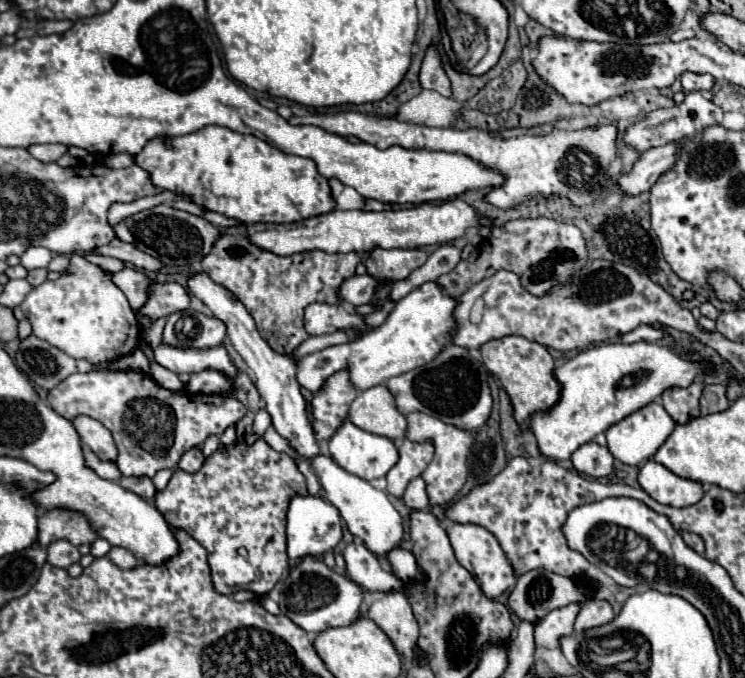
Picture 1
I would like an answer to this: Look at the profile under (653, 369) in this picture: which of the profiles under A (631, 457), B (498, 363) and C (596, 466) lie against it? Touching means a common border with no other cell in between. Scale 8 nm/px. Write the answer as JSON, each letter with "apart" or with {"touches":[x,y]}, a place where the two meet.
{"A":{"touches":[631,413]},"B":{"touches":[556,402]},"C":{"touches":[580,446]}}

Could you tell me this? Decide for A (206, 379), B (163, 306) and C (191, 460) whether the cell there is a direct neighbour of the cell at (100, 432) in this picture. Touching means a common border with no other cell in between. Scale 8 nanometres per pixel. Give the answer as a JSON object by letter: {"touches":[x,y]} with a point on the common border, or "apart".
{"A":"apart","B":"apart","C":"apart"}

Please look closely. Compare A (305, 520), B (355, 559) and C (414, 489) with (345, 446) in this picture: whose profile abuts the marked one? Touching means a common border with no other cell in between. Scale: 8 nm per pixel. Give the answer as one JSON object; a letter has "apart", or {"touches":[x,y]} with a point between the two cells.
{"A":"apart","B":"apart","C":"apart"}

